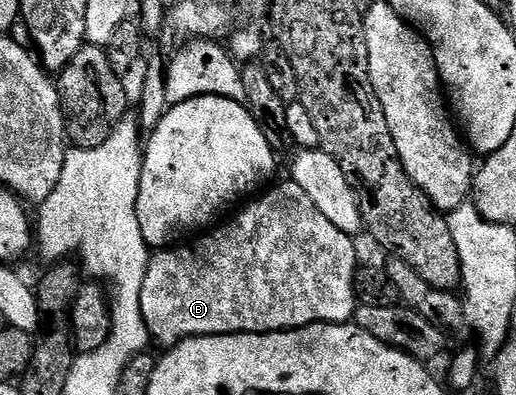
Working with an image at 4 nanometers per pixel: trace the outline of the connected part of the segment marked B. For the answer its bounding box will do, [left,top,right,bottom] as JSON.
[142,181,360,349]

